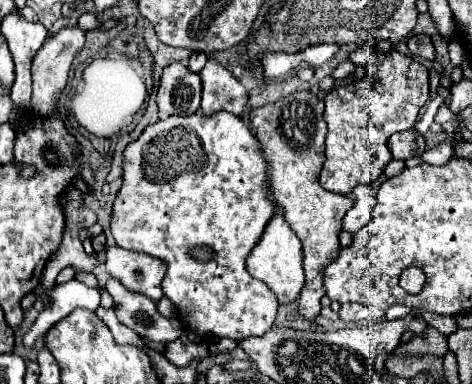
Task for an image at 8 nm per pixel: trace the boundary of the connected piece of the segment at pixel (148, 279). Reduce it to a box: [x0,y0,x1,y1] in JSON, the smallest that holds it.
[106,246,166,302]

